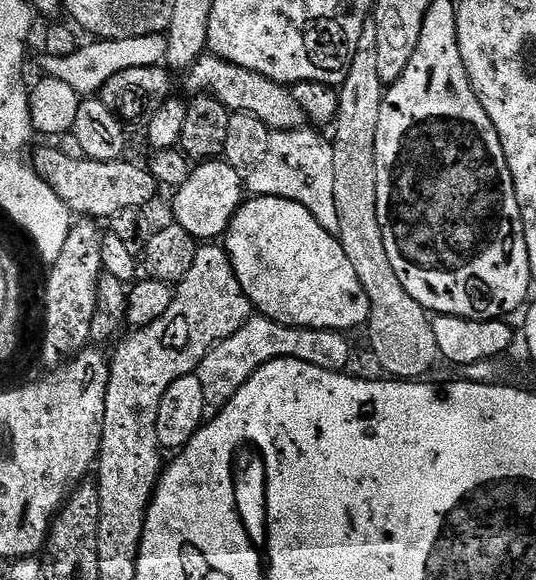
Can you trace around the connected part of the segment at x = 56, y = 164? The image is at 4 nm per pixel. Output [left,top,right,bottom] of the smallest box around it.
[33,146,161,220]

